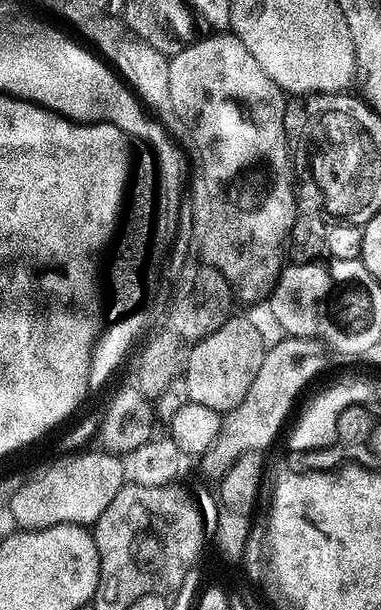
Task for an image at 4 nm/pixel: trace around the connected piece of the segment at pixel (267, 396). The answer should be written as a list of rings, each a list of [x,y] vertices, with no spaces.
[[[286,335],[275,346],[265,349],[263,366],[259,366],[259,374],[255,374],[255,382],[251,382],[251,390],[243,397],[243,402],[221,417],[219,434],[215,434],[215,442],[199,457],[201,468],[213,479],[220,482],[227,470],[243,458],[243,454],[265,452],[277,440],[297,395],[320,374],[325,368],[327,349],[319,340],[309,340],[305,336]]]

